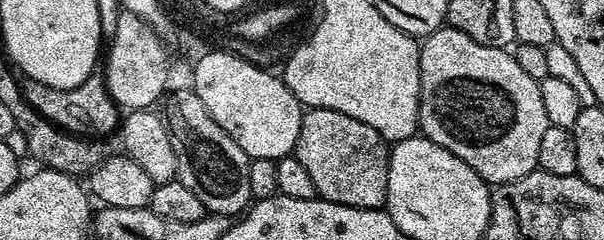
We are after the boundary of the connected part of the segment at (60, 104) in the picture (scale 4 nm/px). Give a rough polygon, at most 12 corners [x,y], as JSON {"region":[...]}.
{"region":[[102,73],[77,88],[27,78],[27,103],[69,134],[110,136],[121,108]]}

